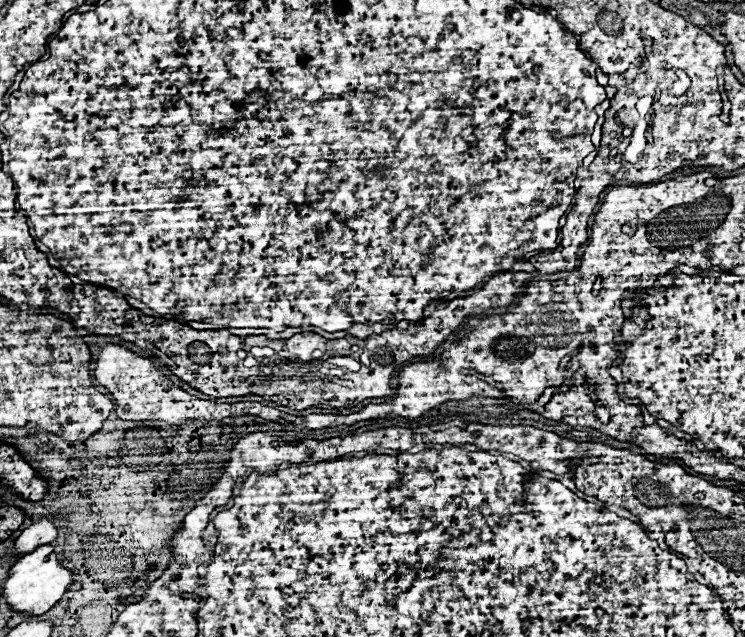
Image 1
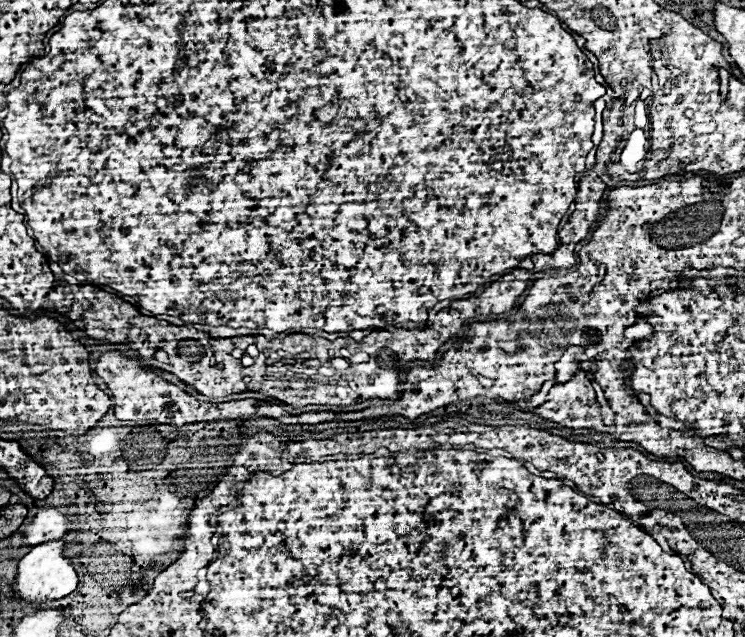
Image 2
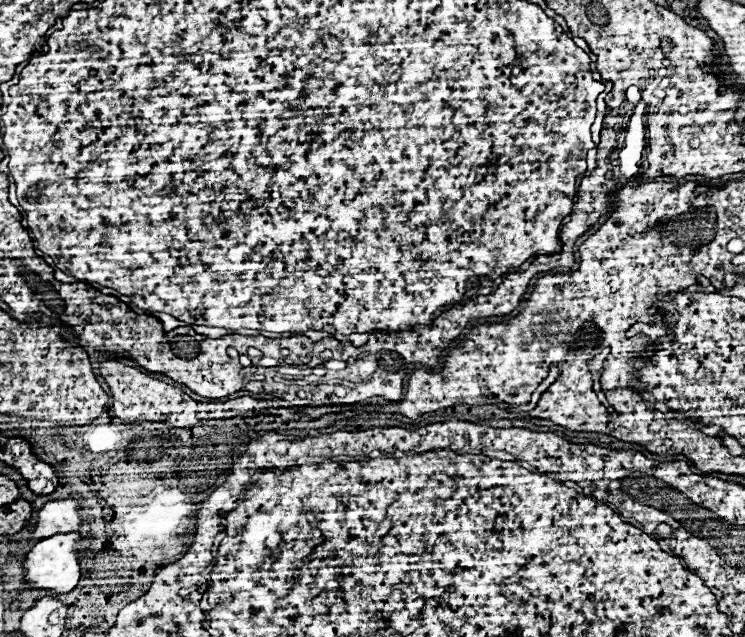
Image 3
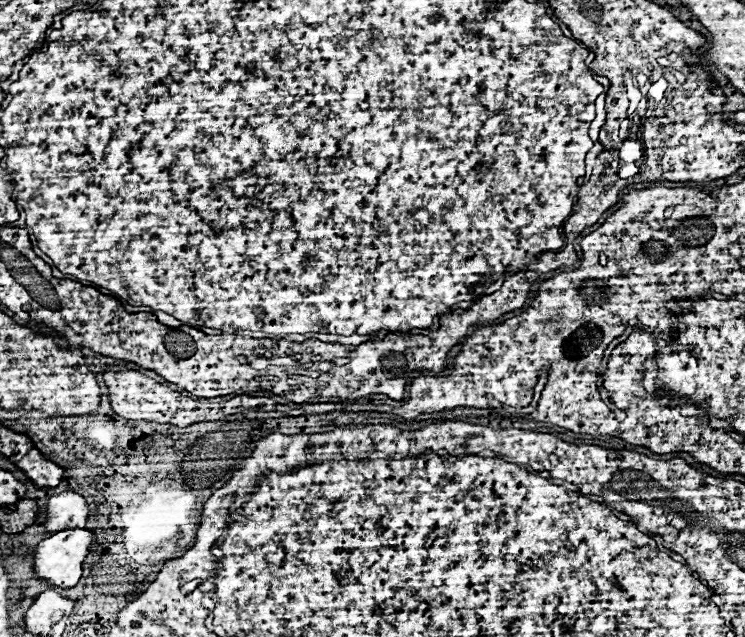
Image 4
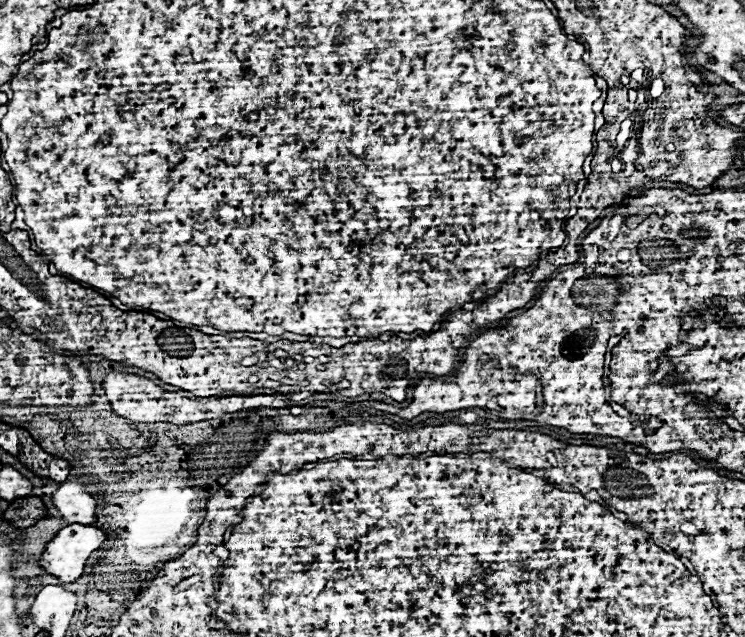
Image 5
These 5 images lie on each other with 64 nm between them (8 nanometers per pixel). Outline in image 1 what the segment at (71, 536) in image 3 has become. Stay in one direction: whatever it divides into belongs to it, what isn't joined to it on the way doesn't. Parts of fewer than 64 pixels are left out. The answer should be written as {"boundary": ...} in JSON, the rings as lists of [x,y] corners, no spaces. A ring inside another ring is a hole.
{"boundary":[[[44,544],[36,548],[32,554],[26,554],[14,562],[4,582],[4,598],[14,612],[22,612],[24,616],[42,616],[62,598],[64,592],[68,592],[70,584],[72,572],[58,564],[52,546]]]}

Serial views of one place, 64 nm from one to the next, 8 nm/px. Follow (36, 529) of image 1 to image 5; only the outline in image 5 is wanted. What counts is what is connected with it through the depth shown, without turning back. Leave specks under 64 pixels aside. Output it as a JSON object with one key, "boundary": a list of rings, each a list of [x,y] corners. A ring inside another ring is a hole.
{"boundary":[[[66,480],[60,484],[56,494],[52,494],[52,502],[66,524],[90,524],[94,518],[96,500],[92,494],[84,492],[80,480]]]}

